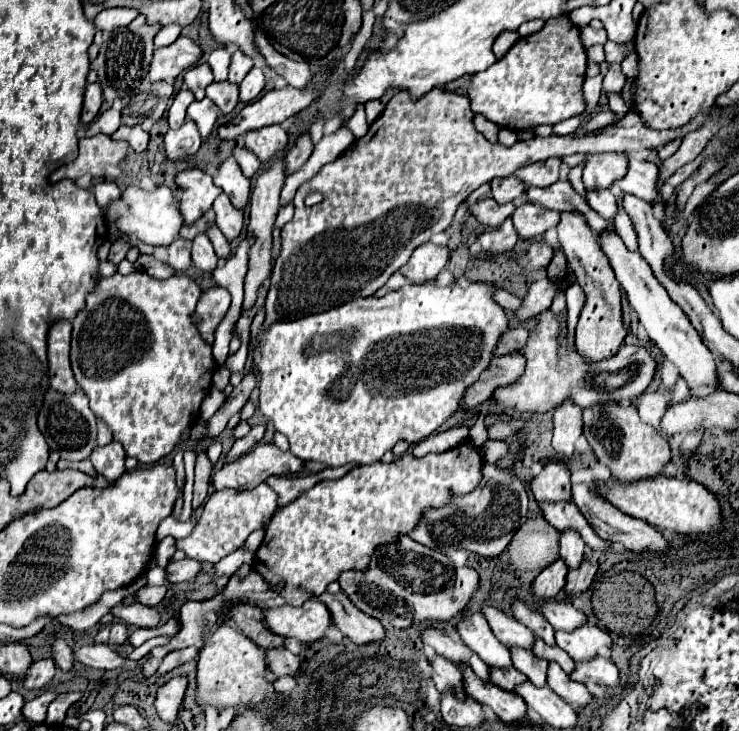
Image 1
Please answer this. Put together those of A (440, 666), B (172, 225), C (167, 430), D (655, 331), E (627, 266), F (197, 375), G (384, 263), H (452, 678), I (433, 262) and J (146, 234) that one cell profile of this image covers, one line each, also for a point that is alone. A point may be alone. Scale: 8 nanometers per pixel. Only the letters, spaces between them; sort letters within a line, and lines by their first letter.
A H
B J
C F
D E
G
I

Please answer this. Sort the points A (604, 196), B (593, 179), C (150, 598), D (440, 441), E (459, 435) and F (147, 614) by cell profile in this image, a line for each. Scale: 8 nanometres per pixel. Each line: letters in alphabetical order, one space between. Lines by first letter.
A
B
C
D E
F

